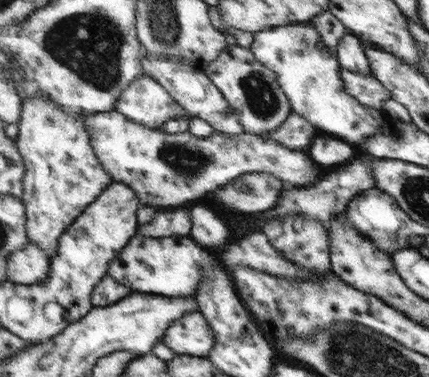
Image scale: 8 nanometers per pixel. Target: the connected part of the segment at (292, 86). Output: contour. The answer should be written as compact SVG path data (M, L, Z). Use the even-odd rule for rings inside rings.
M312 21L256 32L250 48L265 67L278 75L293 111L313 123L321 134L333 135L357 147L385 125L387 116L382 110L365 106L347 92L337 55L324 45Z

